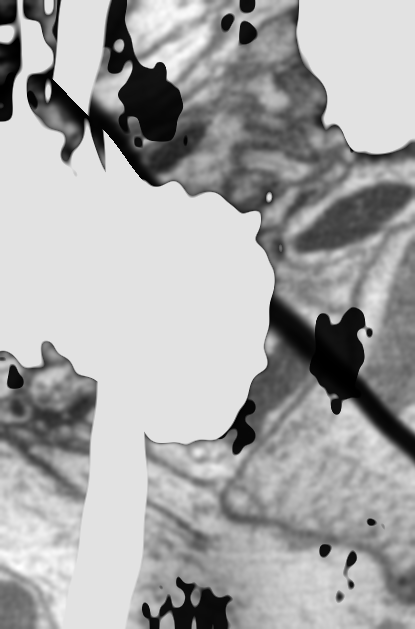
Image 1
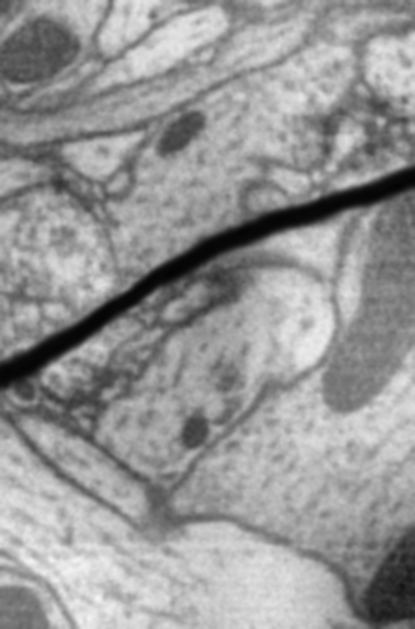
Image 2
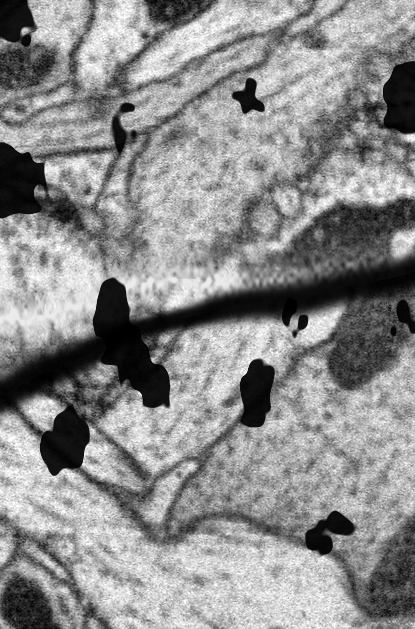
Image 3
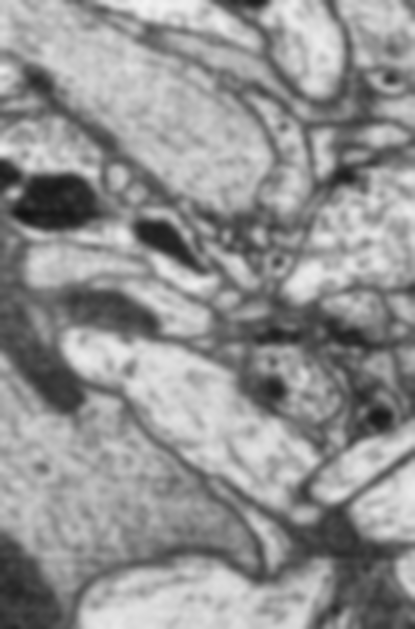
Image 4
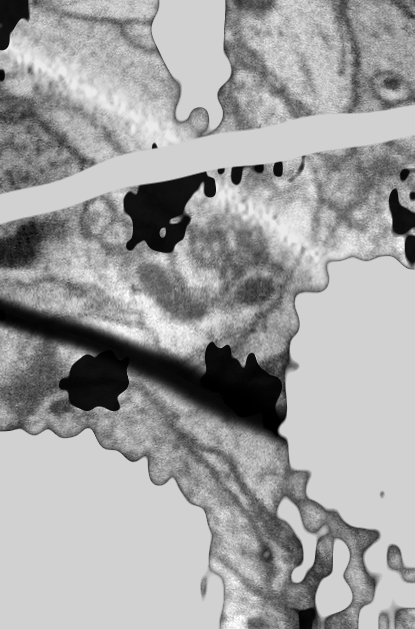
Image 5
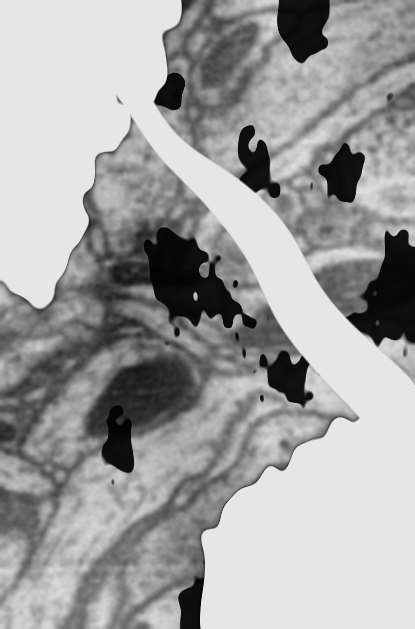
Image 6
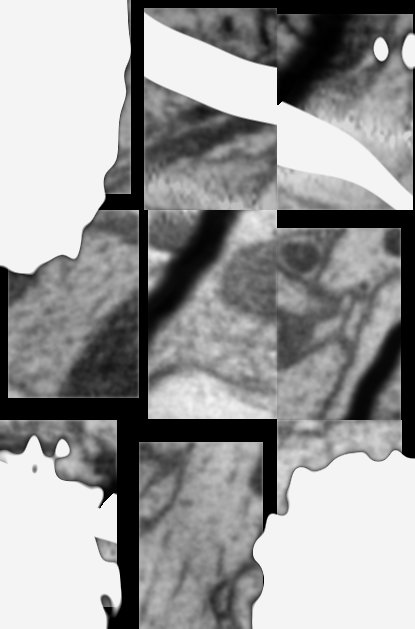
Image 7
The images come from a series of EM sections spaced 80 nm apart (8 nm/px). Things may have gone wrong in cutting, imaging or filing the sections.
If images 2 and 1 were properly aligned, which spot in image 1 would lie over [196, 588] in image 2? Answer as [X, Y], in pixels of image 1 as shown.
[241, 600]

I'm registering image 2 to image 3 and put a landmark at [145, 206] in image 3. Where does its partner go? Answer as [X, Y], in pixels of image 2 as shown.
[159, 200]

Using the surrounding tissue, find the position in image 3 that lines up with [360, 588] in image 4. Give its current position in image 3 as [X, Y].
[58, 557]

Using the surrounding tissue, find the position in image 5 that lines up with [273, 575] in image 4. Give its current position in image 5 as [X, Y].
[272, 580]

